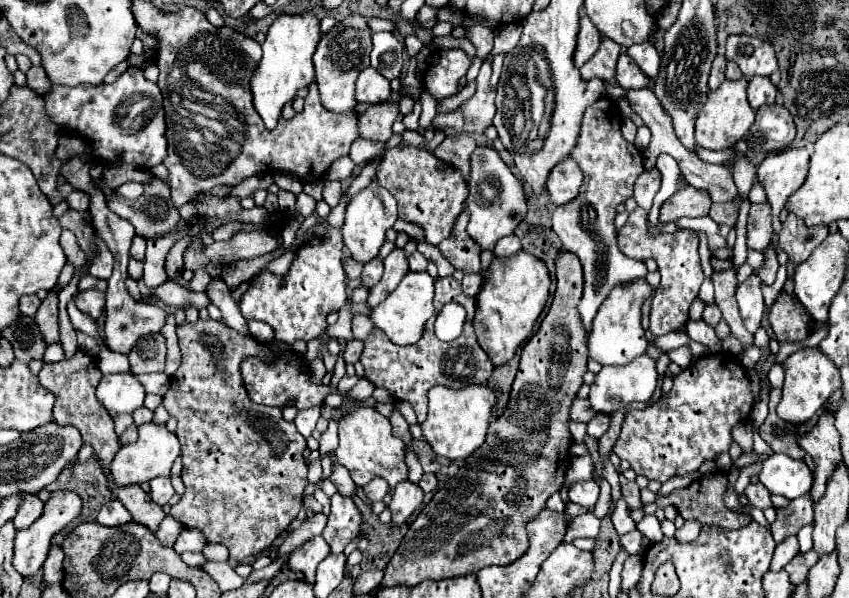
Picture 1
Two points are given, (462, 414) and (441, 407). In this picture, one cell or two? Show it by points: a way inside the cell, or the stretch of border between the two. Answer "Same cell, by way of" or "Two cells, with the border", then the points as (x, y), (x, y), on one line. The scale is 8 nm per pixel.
Same cell, by way of (449, 414)

